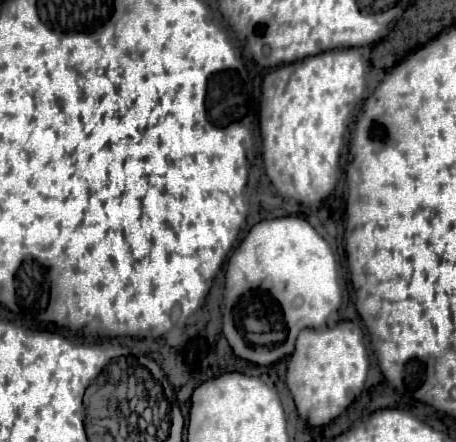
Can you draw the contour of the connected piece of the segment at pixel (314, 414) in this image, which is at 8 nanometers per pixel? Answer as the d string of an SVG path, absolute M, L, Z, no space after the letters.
M340 320L334 328L304 328L292 356L286 358L286 364L286 384L300 418L310 426L324 426L340 416L364 388L368 354L362 328L350 320Z

